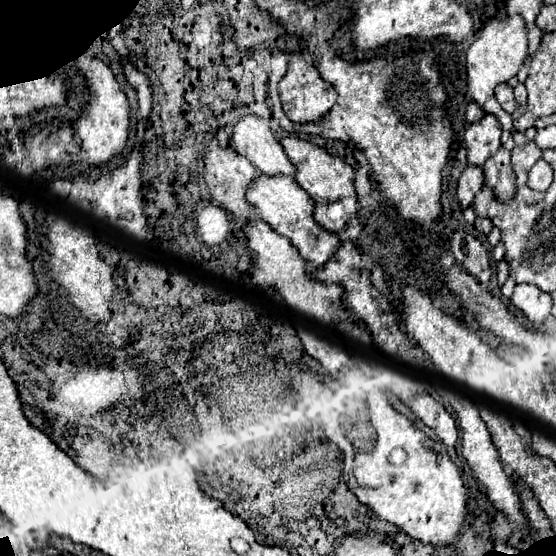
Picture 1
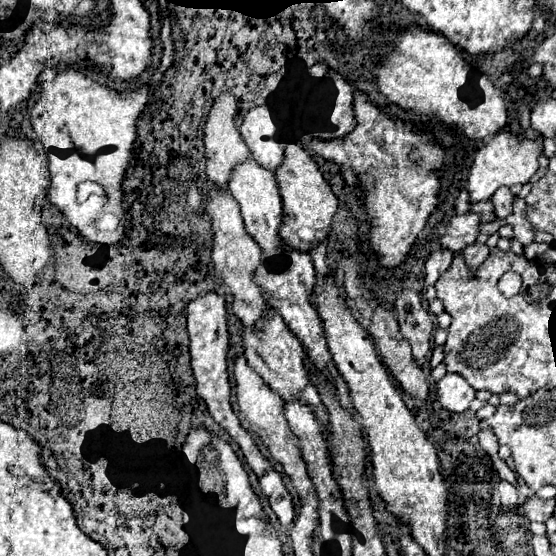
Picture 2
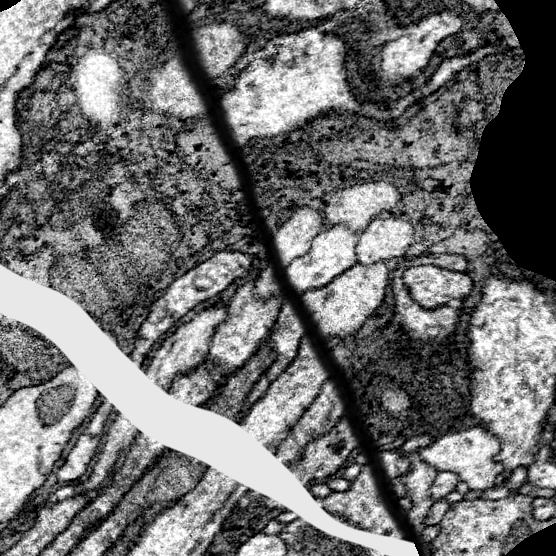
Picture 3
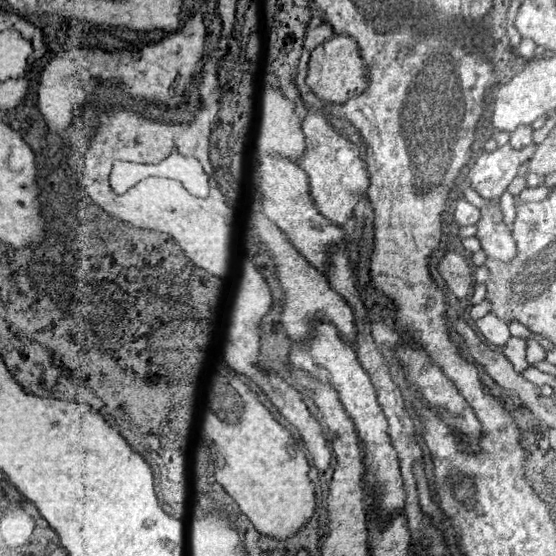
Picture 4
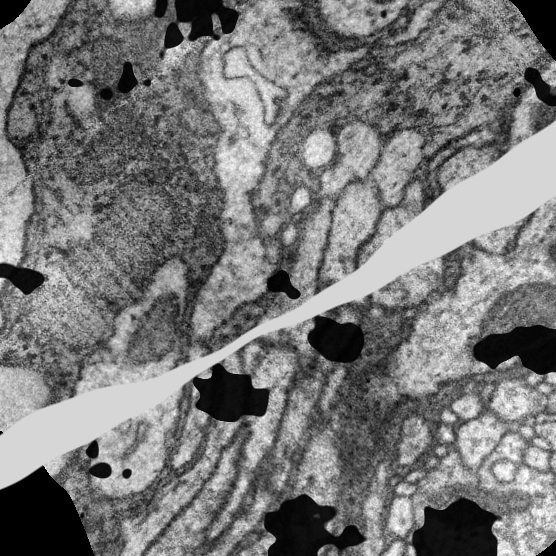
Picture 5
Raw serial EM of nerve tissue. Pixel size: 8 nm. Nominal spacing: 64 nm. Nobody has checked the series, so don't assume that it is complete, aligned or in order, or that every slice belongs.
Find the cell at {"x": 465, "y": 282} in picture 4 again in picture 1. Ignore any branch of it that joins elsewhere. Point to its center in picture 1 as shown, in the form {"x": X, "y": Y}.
{"x": 471, "y": 253}

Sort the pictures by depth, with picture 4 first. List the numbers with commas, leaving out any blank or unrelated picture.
4, 5, 1, 2, 3

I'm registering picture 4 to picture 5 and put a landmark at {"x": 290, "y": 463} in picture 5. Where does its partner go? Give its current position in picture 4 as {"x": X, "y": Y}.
{"x": 393, "y": 385}

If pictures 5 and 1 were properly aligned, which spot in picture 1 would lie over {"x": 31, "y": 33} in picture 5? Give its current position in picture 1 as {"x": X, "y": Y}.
{"x": 16, "y": 410}

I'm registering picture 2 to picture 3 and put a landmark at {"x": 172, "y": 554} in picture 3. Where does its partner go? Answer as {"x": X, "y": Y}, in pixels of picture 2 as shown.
{"x": 402, "y": 465}

